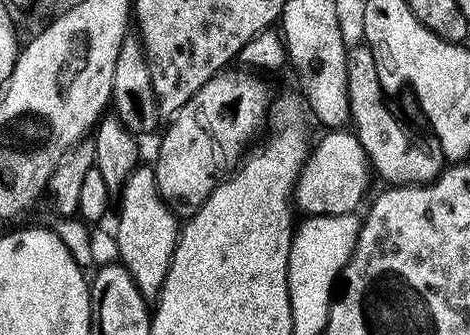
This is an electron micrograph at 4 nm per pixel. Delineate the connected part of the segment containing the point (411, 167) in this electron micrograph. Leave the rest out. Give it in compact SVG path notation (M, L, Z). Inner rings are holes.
M366 46L352 47L347 54L347 89L349 90L350 127L361 142L368 161L379 176L391 186L430 184L441 175L445 167L443 152L438 146L418 144L411 140L403 124L391 113L386 104L381 78L377 78L377 62Z

